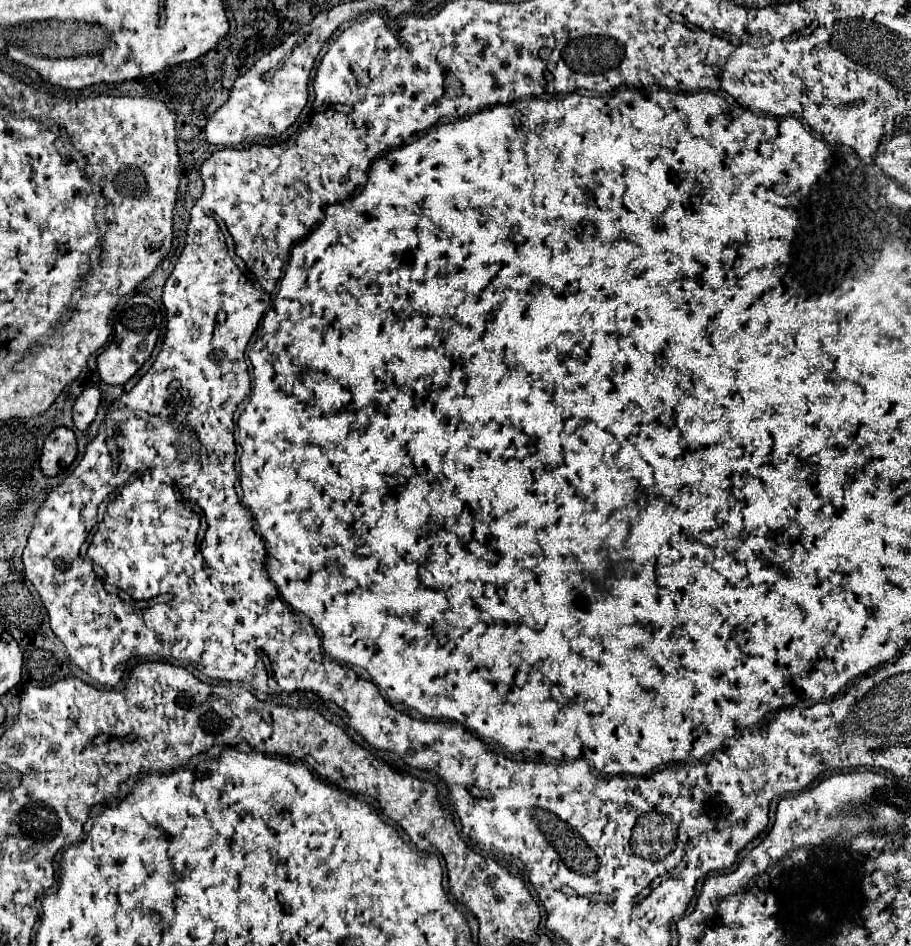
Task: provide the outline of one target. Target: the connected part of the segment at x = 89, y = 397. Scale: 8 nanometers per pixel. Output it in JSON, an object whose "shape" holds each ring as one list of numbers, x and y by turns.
{"shape":[[90,387,86,389,74,403,74,425,76,429,80,431,86,431,90,427,90,423,94,421,96,417,96,409,100,405,100,391,96,387]]}

